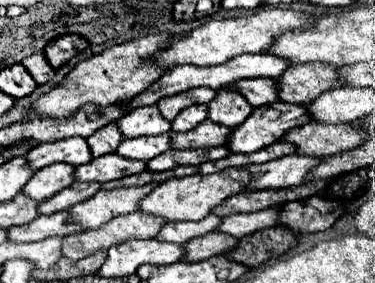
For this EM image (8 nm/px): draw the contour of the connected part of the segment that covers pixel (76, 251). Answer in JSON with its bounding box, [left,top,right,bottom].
[62,213,164,259]

